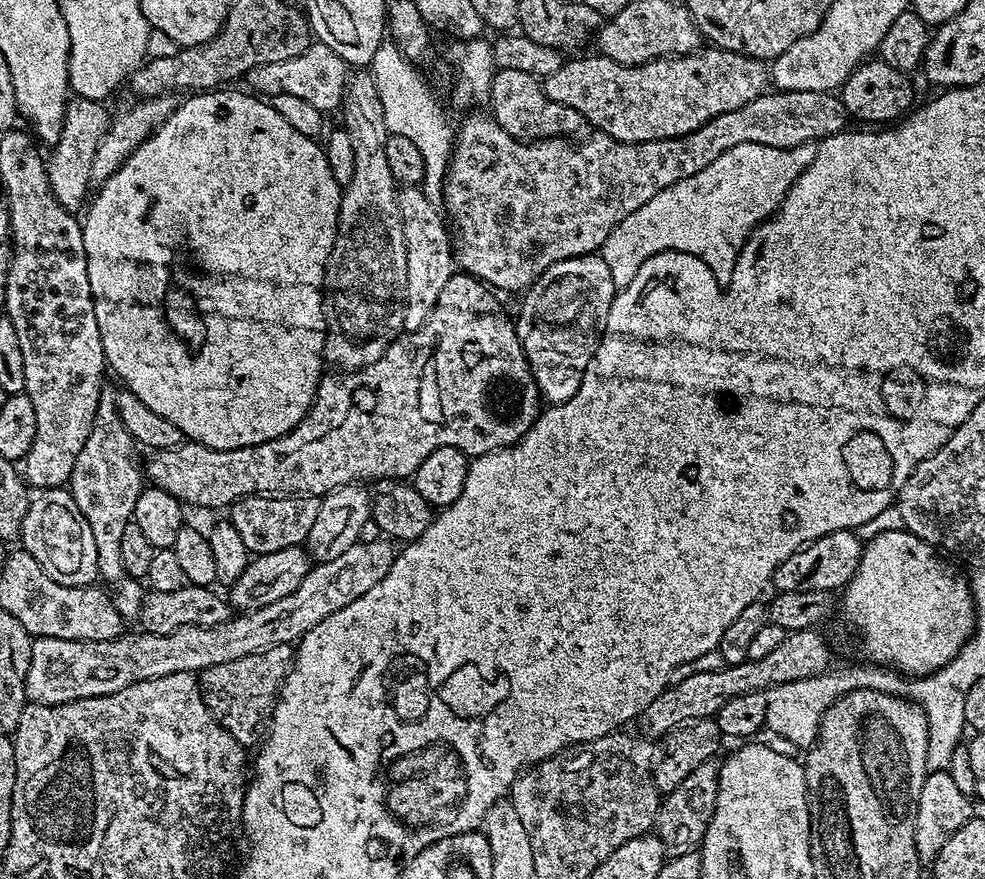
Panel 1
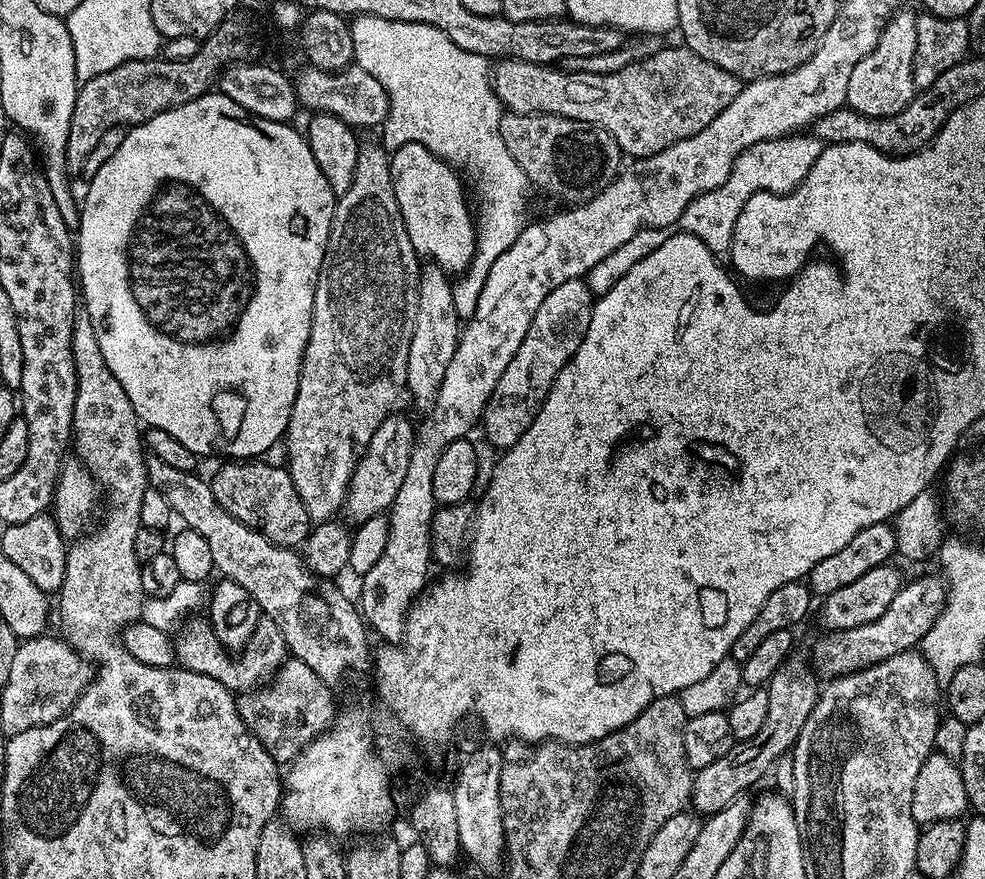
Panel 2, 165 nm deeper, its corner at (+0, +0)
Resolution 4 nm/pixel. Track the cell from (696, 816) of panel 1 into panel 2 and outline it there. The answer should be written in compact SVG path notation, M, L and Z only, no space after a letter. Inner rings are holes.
M785 662L766 685L770 698L766 713L766 723L760 727L754 738L733 743L732 748L718 762L710 762L710 766L699 769L692 777L691 807L701 817L713 816L718 810L730 806L739 796L745 795L772 767L791 753L796 745L798 734L802 734L802 726L806 726L806 718L810 718L810 710L814 710L821 689L816 688L818 677L811 667L803 668L800 664Z

